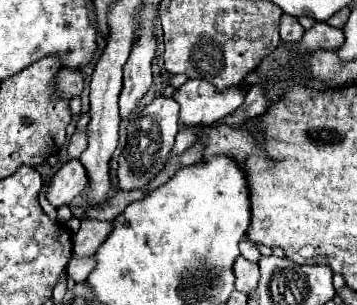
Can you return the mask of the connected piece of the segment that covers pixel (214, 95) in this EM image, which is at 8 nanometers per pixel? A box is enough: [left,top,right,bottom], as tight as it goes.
[172,78,244,126]

